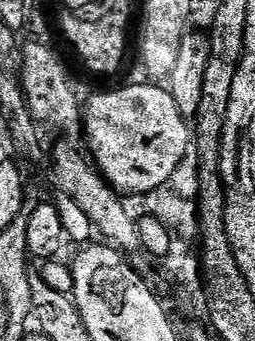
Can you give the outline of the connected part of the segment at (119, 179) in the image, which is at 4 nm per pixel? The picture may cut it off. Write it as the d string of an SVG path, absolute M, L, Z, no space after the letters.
M146 81L121 87L115 91L93 96L83 109L83 131L93 151L92 160L104 180L125 197L145 197L164 188L181 163L187 145L193 141L189 121L184 118L177 103L164 86Z

